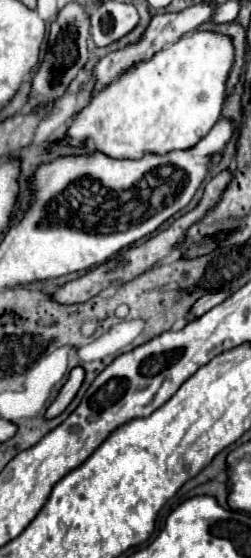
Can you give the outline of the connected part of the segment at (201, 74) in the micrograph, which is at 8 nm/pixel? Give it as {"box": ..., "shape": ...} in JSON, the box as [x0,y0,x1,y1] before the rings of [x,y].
{"box":[68,31,232,159],"shape":[[[194,31],[186,37],[180,37],[174,45],[156,53],[150,61],[138,63],[134,69],[126,71],[120,79],[96,93],[90,99],[90,105],[80,111],[80,115],[68,129],[68,143],[72,147],[92,143],[106,155],[118,159],[140,159],[144,153],[168,153],[172,149],[190,149],[220,119],[230,67],[232,43],[228,37],[214,35],[208,31]]]}

